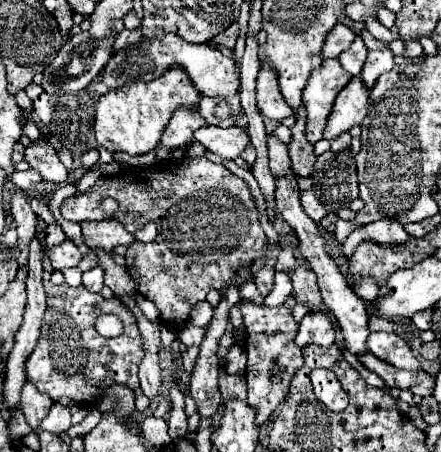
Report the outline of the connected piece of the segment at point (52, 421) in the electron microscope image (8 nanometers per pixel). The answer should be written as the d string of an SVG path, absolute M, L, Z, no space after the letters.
M53 406L51 412L47 414L47 418L41 422L43 430L57 432L57 434L65 432L69 426L71 426L71 414L67 408L61 408L61 406Z

